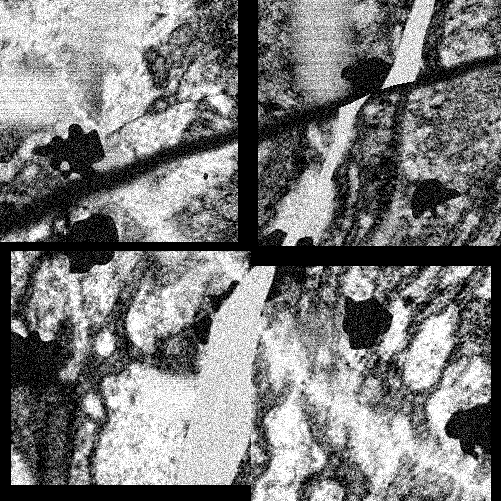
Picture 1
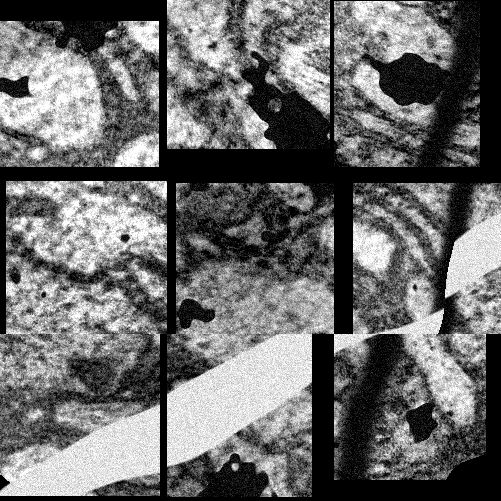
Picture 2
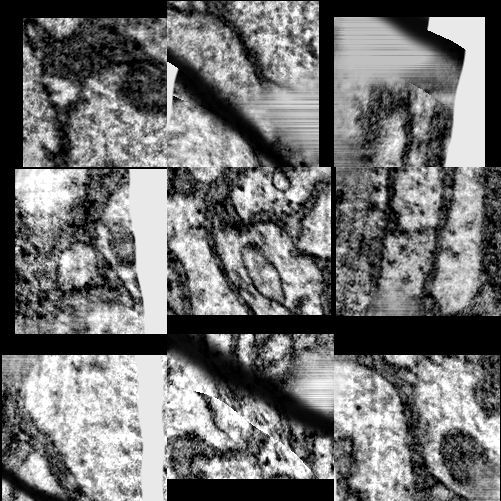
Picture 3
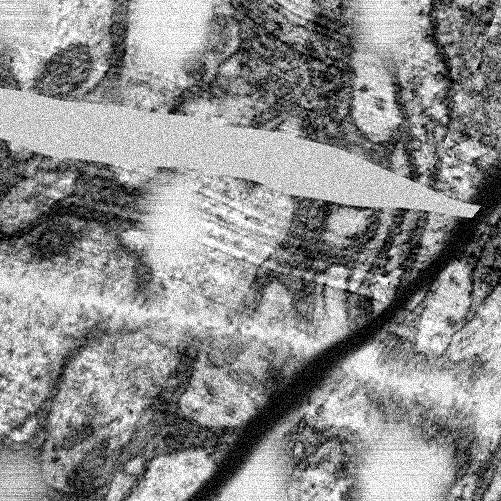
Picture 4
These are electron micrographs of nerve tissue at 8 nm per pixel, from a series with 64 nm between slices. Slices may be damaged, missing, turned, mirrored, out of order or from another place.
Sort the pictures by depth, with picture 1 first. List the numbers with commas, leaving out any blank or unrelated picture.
1, 2, 4, 3

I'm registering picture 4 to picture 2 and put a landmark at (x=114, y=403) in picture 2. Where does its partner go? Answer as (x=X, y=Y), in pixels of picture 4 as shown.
(x=55, y=197)

